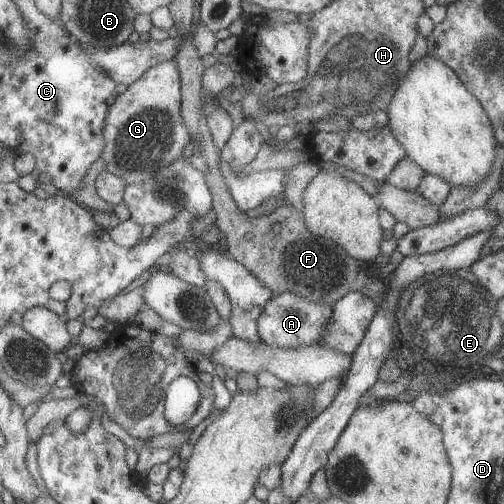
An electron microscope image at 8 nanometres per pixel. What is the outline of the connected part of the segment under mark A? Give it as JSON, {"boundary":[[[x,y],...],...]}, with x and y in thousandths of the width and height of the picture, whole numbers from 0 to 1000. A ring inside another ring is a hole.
{"boundary":[[[562,579],[542,587],[512,633],[512,655],[522,681],[542,690],[597,687],[637,687],[637,671],[653,663],[657,631],[665,623],[663,607],[649,599],[621,599],[613,591],[589,587],[581,579]]]}

